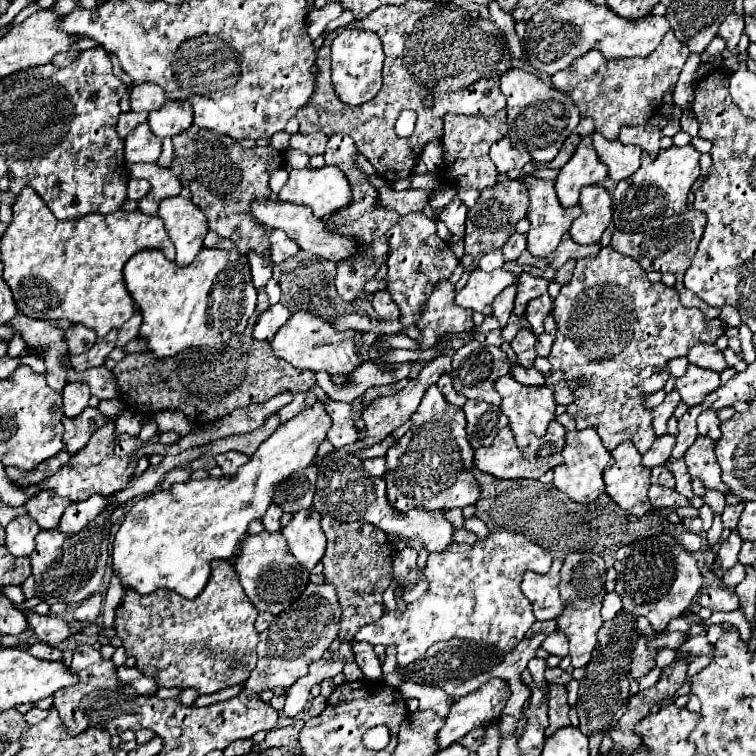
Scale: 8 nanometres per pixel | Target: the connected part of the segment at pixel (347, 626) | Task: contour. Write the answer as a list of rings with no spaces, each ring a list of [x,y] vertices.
[[[331,517],[321,519],[321,527],[327,537],[327,549],[321,559],[323,563],[323,577],[325,583],[333,583],[339,605],[341,605],[341,639],[353,639],[355,633],[379,619],[379,613],[383,613],[383,591],[389,587],[393,579],[393,559],[395,549],[389,543],[385,531],[377,529],[375,525],[367,523],[341,523]]]

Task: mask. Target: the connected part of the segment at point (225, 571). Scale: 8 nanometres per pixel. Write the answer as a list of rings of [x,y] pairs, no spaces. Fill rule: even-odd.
[[[217,559],[211,561],[211,579],[205,591],[201,591],[199,597],[193,601],[179,597],[177,593],[171,591],[155,591],[149,593],[147,597],[137,597],[137,593],[125,593],[117,609],[115,631],[117,637],[121,637],[127,655],[137,659],[137,669],[157,677],[161,687],[183,687],[183,689],[195,687],[199,689],[199,693],[217,693],[219,689],[239,685],[249,679],[249,673],[255,669],[257,663],[255,647],[259,641],[259,633],[271,621],[273,621],[271,613],[259,613],[251,605],[237,579],[233,565],[225,559]]]

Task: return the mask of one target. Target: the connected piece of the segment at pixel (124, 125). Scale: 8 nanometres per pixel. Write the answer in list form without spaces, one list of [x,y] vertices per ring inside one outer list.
[[[129,111],[129,113],[121,113],[119,115],[119,123],[117,123],[117,133],[121,137],[127,137],[131,129],[135,129],[137,125],[145,123],[147,121],[147,113],[135,113],[135,111]]]

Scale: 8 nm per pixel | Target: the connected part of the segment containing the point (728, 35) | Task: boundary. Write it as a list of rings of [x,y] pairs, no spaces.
[[[729,13],[723,25],[719,27],[719,37],[727,41],[727,49],[735,49],[739,43],[739,37],[743,33],[743,15]]]

